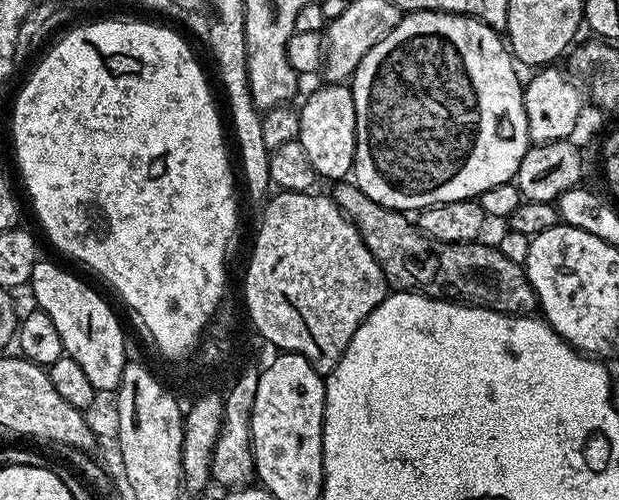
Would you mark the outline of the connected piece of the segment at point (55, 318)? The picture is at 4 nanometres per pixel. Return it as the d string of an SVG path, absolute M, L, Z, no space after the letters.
M39 259L32 267L28 289L34 292L33 304L42 309L52 319L56 332L60 334L65 356L80 363L88 383L95 391L117 390L122 382L122 372L128 360L126 337L122 325L110 305L90 285L85 285L74 273L61 269L46 259Z

